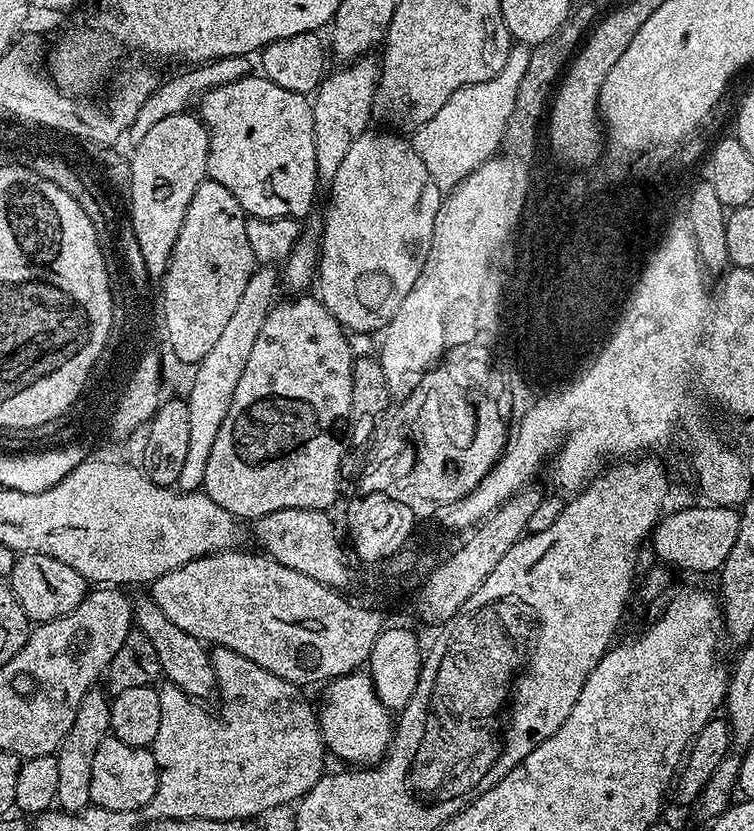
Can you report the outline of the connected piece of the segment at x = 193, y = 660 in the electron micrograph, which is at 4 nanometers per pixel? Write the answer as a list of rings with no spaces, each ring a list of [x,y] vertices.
[[[147,591],[137,592],[140,593],[131,597],[134,624],[142,634],[146,634],[146,638],[150,638],[158,654],[163,677],[193,698],[205,698],[204,696],[210,695],[211,692],[213,695],[217,691],[216,675],[212,657],[203,641],[192,637],[185,630],[179,629],[173,622],[170,622],[169,618],[166,618],[162,610],[152,601]]]

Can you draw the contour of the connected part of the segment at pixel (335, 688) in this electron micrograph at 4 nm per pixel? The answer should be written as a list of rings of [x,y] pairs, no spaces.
[[[357,670],[340,676],[331,681],[323,689],[324,705],[319,705],[320,729],[324,735],[324,747],[340,760],[345,760],[348,766],[372,766],[384,759],[384,753],[392,742],[394,731],[394,716],[386,705],[376,697],[376,687],[372,685],[372,677],[367,671]]]

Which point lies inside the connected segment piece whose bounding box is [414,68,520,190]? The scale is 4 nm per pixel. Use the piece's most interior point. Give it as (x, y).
(464, 134)

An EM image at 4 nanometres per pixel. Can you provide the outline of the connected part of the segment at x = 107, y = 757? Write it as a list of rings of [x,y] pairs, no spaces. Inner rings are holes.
[[[109,735],[108,739],[101,742],[98,746],[98,754],[94,754],[94,771],[90,774],[90,798],[92,804],[97,808],[104,808],[107,812],[138,812],[146,806],[146,802],[150,802],[150,798],[154,798],[154,790],[158,790],[158,770],[156,765],[156,755],[149,749],[139,748],[138,746],[126,746],[126,742],[122,742],[117,736]]]

